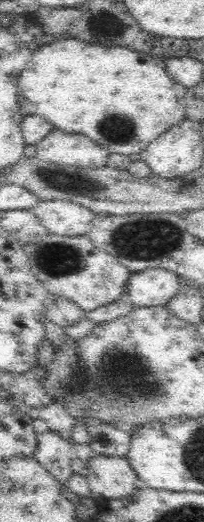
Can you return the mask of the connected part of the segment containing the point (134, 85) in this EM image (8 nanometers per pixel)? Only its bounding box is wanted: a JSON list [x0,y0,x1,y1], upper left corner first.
[18,39,187,156]

